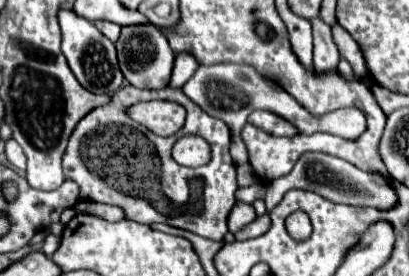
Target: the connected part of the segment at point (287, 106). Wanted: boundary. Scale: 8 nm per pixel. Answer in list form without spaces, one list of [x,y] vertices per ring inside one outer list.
[[[215,63],[215,65],[201,65],[195,75],[183,85],[185,95],[195,101],[207,115],[225,121],[225,125],[229,127],[231,133],[230,155],[236,165],[248,163],[248,152],[240,133],[245,123],[247,123],[247,115],[253,109],[265,109],[265,111],[273,111],[277,115],[281,115],[283,119],[291,121],[293,125],[299,127],[301,133],[311,135],[313,133],[329,132],[331,128],[336,127],[342,130],[342,137],[348,139],[358,138],[366,129],[366,117],[357,108],[349,107],[338,109],[328,113],[326,116],[315,116],[309,113],[305,107],[301,107],[281,85],[277,85],[273,79],[263,77],[261,73],[253,71],[251,65],[239,65],[239,63]]]

